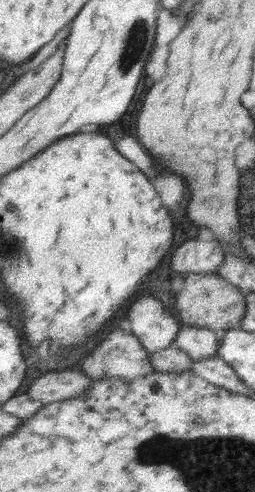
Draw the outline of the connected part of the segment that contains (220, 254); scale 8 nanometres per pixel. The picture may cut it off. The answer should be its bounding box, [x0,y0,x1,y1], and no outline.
[169,237,224,274]

